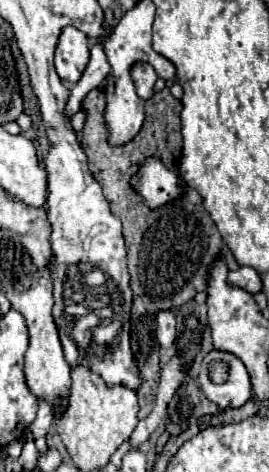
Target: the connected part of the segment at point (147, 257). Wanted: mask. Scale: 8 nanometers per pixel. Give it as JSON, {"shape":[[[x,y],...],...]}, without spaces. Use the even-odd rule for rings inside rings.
{"shape":[[[170,88],[154,94],[146,102],[146,120],[138,136],[126,146],[112,148],[106,140],[104,132],[104,94],[100,90],[90,90],[82,100],[82,110],[86,112],[84,128],[80,134],[80,144],[88,156],[88,166],[98,184],[104,190],[104,196],[110,204],[110,210],[116,218],[122,220],[124,240],[128,248],[128,270],[130,270],[130,286],[134,292],[132,302],[132,350],[136,352],[136,362],[140,374],[144,376],[144,384],[138,390],[140,404],[154,404],[156,388],[160,380],[160,364],[156,344],[156,316],[162,310],[172,310],[184,306],[198,292],[206,290],[206,274],[212,260],[222,250],[220,232],[210,218],[208,210],[202,206],[202,198],[198,192],[186,192],[176,204],[168,204],[158,210],[144,208],[140,196],[130,188],[130,176],[136,172],[138,164],[144,162],[146,156],[158,156],[168,168],[178,170],[180,162],[180,110],[182,104],[170,94]],[[156,224],[156,232],[148,232]]]}

